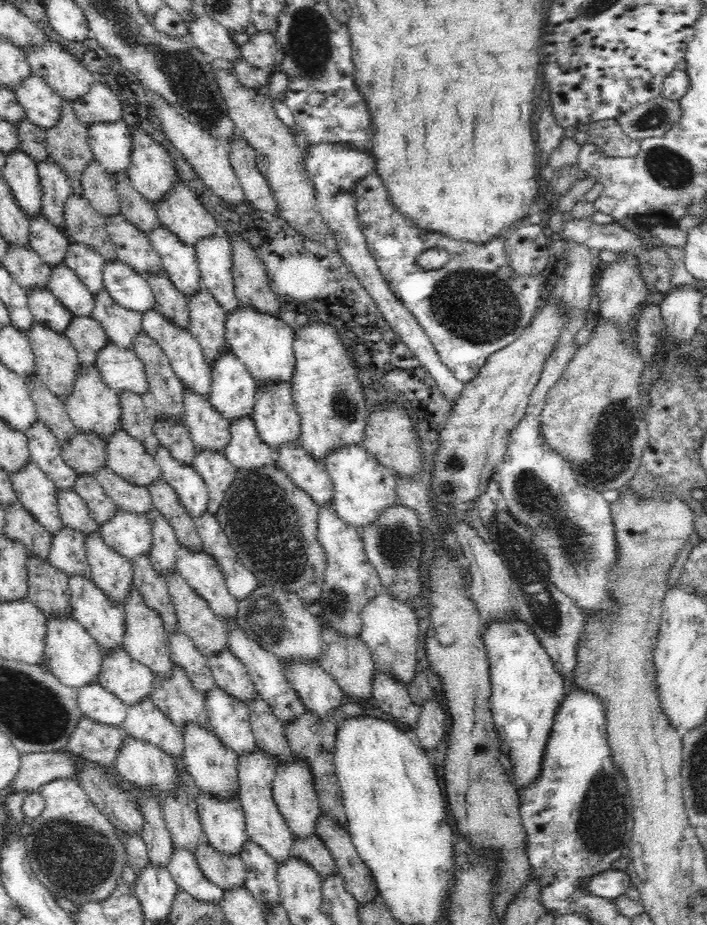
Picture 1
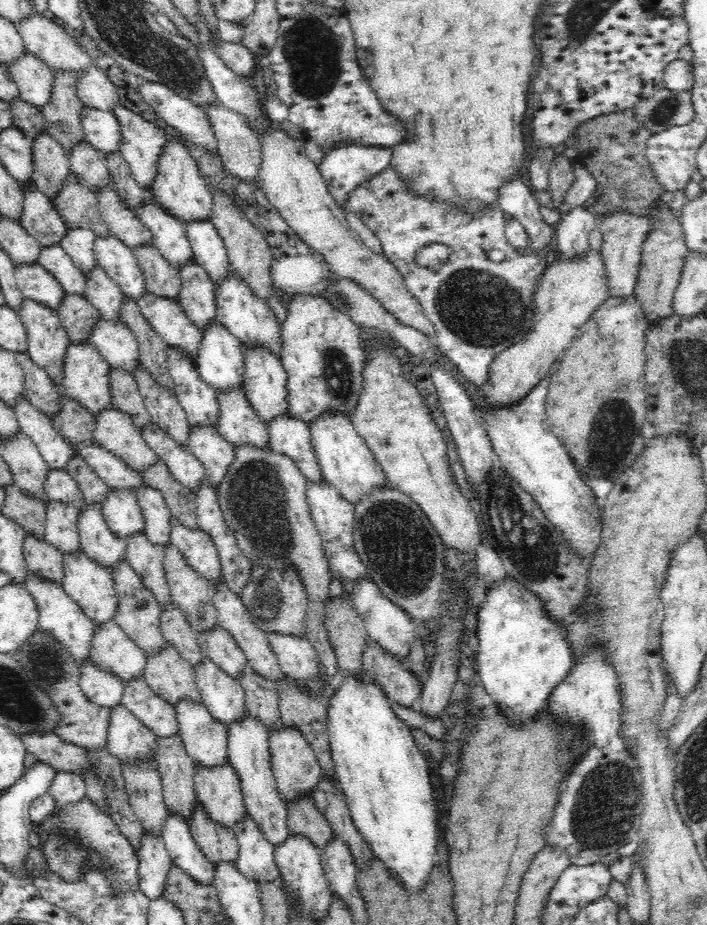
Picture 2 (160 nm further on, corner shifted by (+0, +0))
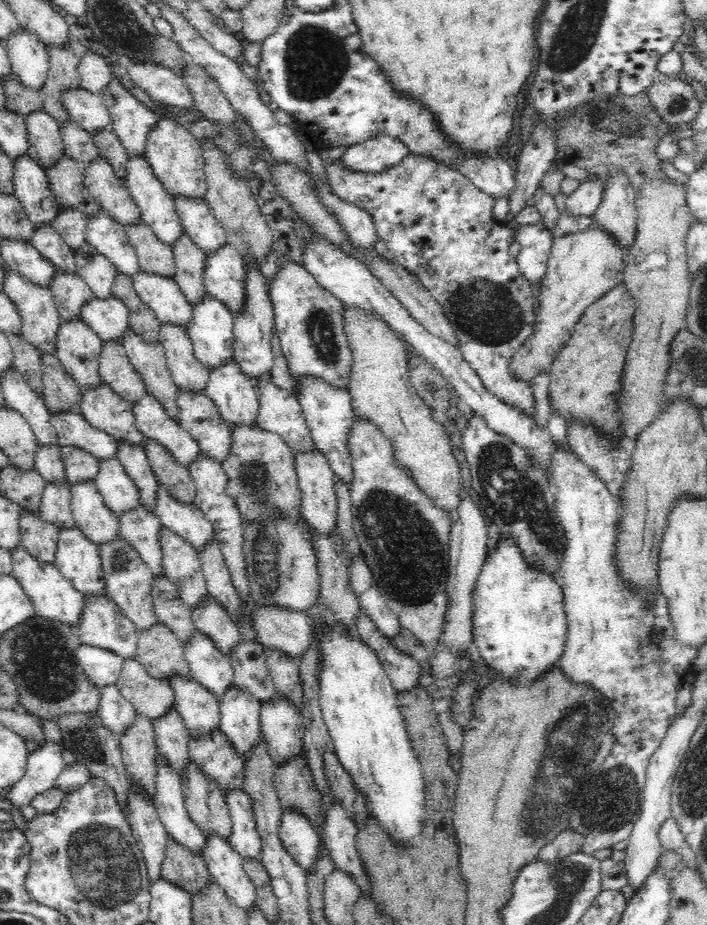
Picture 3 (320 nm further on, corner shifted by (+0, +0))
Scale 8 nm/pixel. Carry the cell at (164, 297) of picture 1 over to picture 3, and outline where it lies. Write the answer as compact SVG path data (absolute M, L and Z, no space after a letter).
M144 222L126 226L125 231L138 255L139 268L148 273L172 277L175 275L173 248L164 245Z

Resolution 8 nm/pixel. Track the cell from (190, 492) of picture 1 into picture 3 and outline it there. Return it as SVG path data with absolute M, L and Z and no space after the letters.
M147 390L131 409L135 415L135 425L140 432L159 442L168 449L168 453L172 454L178 465L188 469L189 464L201 451L200 445L179 422L168 416L164 405Z

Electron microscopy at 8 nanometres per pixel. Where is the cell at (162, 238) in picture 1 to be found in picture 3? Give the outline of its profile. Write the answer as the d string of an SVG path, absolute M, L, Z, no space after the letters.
M144 155L129 157L125 164L126 178L125 184L129 188L132 199L141 212L141 220L156 233L156 236L164 243L173 248L176 239L184 233L183 226L175 209L174 198L156 178L148 159Z

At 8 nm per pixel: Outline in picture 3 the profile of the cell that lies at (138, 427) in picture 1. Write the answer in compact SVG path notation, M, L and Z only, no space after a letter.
M123 341L103 342L100 353L99 373L112 391L132 406L145 395L146 385L126 354Z

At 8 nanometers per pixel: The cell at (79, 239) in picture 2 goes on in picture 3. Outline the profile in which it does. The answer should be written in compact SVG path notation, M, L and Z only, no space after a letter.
M67 206L58 210L51 225L60 233L64 242L68 243L68 246L75 251L86 242L87 219L88 216L84 213Z

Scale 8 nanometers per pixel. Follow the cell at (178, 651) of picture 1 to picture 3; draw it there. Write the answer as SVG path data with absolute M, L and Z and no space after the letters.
M158 575L153 578L154 584L152 584L152 603L153 609L156 613L157 620L160 623L168 626L170 630L178 637L182 646L184 646L191 637L191 632L196 629L191 618L190 607L186 607L184 602L181 601L180 596L178 595L175 585L169 580L166 575Z

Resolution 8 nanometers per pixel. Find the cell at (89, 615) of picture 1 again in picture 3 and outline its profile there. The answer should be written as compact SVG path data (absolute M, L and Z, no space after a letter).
M80 528L59 530L55 566L82 596L105 593L99 546L88 541Z

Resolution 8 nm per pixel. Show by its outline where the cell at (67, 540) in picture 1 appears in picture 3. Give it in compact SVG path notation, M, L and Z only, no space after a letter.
M66 481L45 483L39 515L45 522L55 524L59 530L64 528L76 528L71 509L70 484Z

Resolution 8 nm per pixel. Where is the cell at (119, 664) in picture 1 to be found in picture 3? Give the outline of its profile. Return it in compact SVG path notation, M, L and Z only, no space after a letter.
M105 593L98 594L98 596L83 596L83 598L84 610L82 610L77 624L77 635L80 637L80 644L110 650L123 660L137 659L137 630L132 621L122 613L122 609L109 599Z

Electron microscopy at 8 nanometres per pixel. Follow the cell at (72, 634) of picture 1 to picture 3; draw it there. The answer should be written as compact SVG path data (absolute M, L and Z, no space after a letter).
M21 545L12 550L12 576L14 576L33 601L35 614L44 619L54 619L66 625L72 625L77 630L82 610L84 610L84 598L76 588L60 573L60 570L52 564L42 564L33 558L28 550Z

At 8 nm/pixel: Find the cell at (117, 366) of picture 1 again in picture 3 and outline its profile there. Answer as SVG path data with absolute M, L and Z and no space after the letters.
M110 295L105 299L92 297L85 305L82 305L80 318L91 327L91 330L102 339L102 342L122 341L124 333L130 329L128 307L120 298L114 297L114 295Z

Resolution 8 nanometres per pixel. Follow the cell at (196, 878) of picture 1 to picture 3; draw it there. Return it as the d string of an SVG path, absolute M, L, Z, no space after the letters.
M162 755L155 758L155 767L155 807L168 836L192 853L201 854L207 838L188 814L178 773L168 767L168 759Z

